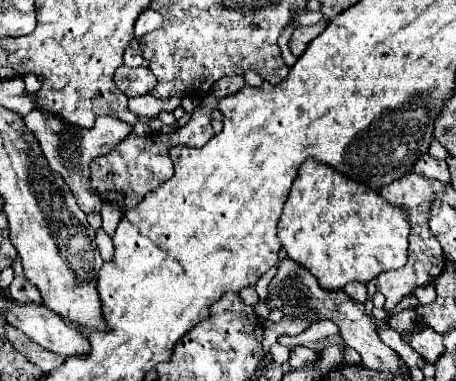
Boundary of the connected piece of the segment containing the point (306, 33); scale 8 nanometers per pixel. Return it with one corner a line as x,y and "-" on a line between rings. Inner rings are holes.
321,21
317,25
309,25
309,27
297,27
289,39
289,49
295,57
301,57
303,51
307,49
307,45
323,33
323,29
327,27
327,21

